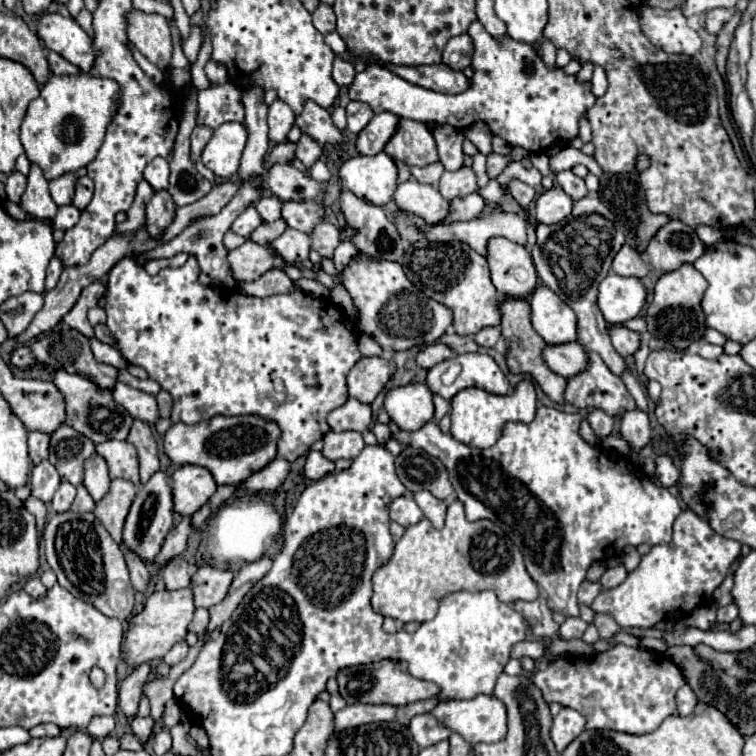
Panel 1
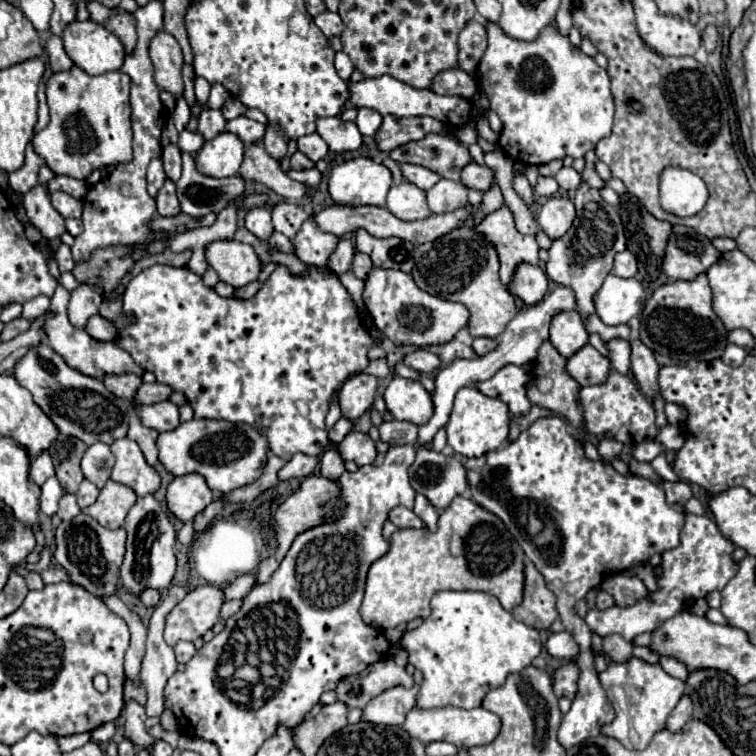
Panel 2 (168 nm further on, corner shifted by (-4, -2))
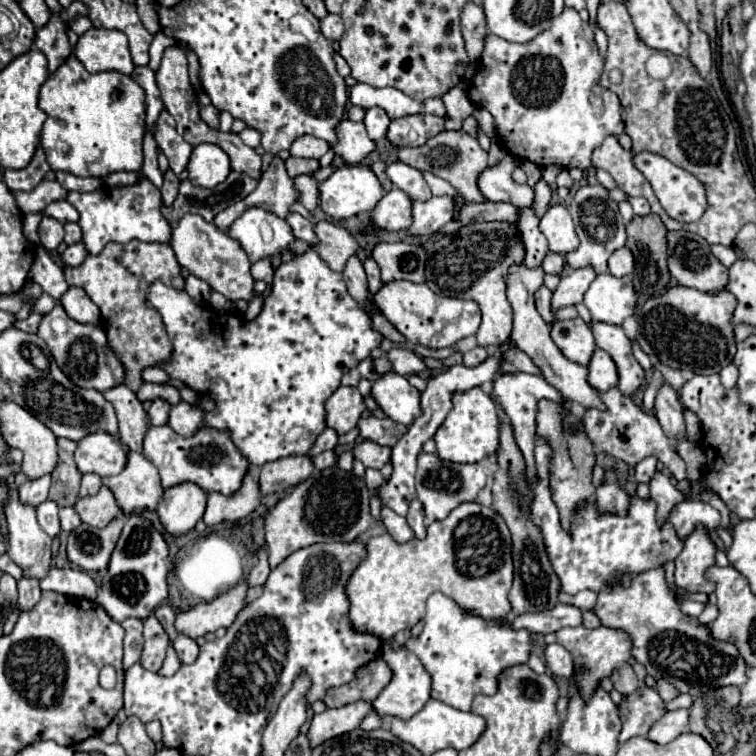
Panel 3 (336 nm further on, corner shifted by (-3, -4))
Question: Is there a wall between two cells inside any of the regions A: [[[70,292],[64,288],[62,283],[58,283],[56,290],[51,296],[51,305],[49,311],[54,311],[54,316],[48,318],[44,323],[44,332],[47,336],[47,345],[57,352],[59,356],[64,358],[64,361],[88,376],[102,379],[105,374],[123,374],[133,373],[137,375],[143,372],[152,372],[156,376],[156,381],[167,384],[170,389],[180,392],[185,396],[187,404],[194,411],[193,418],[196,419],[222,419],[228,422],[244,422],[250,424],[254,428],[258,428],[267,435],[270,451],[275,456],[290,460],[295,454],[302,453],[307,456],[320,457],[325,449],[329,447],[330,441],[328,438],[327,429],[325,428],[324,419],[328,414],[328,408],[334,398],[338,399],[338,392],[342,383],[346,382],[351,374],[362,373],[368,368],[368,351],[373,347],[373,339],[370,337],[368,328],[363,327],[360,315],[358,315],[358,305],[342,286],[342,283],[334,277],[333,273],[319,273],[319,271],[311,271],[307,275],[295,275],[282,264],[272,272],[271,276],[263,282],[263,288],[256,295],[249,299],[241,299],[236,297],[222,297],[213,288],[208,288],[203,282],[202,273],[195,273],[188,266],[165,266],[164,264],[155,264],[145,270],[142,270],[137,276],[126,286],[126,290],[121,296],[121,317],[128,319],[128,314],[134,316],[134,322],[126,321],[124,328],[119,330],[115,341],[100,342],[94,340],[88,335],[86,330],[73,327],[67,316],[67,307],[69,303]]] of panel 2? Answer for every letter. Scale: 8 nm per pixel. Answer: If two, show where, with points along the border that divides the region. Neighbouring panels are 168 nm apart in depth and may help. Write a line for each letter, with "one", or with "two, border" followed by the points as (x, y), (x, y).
A: two, border (115, 341), (135, 363), (145, 370)

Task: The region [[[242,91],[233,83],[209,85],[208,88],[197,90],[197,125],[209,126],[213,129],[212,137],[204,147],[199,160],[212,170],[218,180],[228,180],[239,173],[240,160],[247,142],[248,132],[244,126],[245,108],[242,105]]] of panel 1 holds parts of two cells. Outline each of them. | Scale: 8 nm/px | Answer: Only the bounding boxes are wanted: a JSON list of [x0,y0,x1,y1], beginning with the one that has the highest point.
[[197,82,245,129],[199,122,247,180]]

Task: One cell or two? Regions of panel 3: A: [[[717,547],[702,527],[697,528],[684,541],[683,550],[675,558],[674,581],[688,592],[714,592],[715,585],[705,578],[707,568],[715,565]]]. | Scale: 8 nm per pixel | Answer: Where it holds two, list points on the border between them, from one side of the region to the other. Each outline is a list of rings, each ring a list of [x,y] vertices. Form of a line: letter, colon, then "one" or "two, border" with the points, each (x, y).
A: one

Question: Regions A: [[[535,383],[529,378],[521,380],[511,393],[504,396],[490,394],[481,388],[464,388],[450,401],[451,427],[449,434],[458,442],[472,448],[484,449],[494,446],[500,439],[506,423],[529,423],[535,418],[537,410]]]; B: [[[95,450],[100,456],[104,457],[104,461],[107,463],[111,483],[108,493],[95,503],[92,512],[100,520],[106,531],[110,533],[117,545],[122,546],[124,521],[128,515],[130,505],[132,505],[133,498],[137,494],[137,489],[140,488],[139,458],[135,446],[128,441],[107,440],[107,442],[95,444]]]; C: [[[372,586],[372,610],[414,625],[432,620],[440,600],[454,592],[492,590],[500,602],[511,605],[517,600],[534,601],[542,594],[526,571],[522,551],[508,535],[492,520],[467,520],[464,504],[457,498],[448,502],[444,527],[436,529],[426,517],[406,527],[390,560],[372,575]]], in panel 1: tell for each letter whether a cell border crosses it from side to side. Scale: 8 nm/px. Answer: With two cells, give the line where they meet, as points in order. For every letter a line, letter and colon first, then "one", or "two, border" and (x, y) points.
A: one
B: two, border (111, 479), (121, 477), (132, 481), (138, 487)
C: one

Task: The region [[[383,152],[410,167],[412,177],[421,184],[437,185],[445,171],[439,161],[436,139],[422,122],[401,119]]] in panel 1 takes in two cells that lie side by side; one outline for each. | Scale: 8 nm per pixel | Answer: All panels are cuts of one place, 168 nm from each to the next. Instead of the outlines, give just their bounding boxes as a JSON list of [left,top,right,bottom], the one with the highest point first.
[[383,119,439,167],[410,161,444,185]]

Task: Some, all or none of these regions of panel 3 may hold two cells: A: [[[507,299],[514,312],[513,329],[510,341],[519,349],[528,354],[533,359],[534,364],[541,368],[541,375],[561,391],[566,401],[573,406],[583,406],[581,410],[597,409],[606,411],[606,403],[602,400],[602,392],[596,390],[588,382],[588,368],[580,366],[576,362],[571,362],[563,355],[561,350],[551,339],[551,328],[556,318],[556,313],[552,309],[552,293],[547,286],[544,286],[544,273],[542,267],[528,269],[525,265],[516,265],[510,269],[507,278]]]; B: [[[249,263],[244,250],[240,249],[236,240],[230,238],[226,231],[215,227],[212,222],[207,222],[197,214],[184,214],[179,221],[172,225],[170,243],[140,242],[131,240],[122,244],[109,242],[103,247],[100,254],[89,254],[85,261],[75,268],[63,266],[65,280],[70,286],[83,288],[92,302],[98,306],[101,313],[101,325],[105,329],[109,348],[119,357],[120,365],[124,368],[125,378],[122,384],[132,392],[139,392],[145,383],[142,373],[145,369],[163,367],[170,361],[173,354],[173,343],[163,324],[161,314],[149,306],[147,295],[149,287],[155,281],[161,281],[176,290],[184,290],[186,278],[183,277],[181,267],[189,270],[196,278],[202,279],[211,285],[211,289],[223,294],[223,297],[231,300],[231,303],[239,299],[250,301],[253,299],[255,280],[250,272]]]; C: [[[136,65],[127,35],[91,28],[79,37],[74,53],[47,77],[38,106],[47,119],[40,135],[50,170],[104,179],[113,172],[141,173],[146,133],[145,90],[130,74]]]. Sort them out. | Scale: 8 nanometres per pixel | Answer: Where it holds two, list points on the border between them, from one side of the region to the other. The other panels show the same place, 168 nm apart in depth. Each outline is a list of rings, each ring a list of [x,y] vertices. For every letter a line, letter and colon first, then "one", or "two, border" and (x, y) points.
A: two, border (543, 284), (534, 294), (534, 302), (538, 313), (549, 325)
B: two, border (170, 243), (169, 245), (175, 260), (181, 266)
C: two, border (74, 53), (77, 59), (89, 71), (115, 69), (129, 75)

